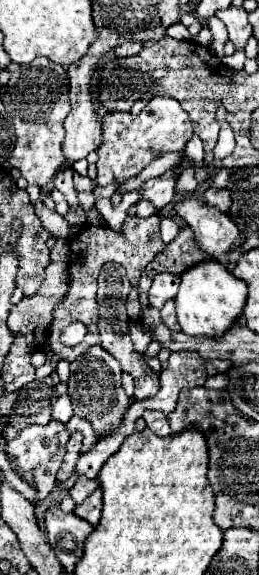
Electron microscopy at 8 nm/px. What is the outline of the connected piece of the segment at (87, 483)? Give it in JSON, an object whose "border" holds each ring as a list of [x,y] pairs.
{"border":[[[77,476],[77,482],[75,482],[75,486],[71,488],[71,496],[73,496],[73,500],[77,502],[77,504],[81,504],[95,488],[99,488],[99,482],[97,480],[89,480],[87,476]]]}

